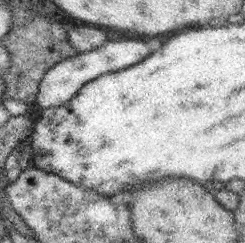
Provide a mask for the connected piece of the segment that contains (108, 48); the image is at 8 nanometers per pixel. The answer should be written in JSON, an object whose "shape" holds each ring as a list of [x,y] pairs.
{"shape":[[[120,39],[120,40],[116,40],[116,41],[106,41],[104,42],[104,44],[102,46],[99,46],[98,48],[89,50],[88,52],[83,52],[83,53],[76,53],[74,56],[71,56],[70,58],[65,58],[62,59],[60,62],[57,62],[56,64],[54,64],[54,66],[51,66],[45,73],[44,76],[42,77],[42,81],[40,82],[39,86],[38,86],[38,92],[36,94],[36,98],[33,101],[34,104],[34,110],[29,112],[28,118],[31,120],[31,127],[33,126],[33,124],[35,123],[35,119],[36,119],[36,114],[39,114],[39,110],[42,109],[47,109],[59,104],[64,104],[64,102],[68,101],[68,100],[72,100],[72,98],[74,98],[74,96],[76,96],[76,94],[79,92],[79,89],[86,83],[86,82],[90,82],[93,78],[98,78],[98,76],[100,76],[101,74],[108,74],[109,72],[116,72],[117,70],[122,70],[124,68],[128,68],[129,66],[132,66],[132,64],[136,64],[136,62],[140,62],[140,60],[144,60],[144,58],[146,58],[148,56],[148,54],[150,54],[150,51],[148,51],[148,47],[146,47],[146,45],[143,42],[138,42],[138,40],[124,40],[124,39]]]}

